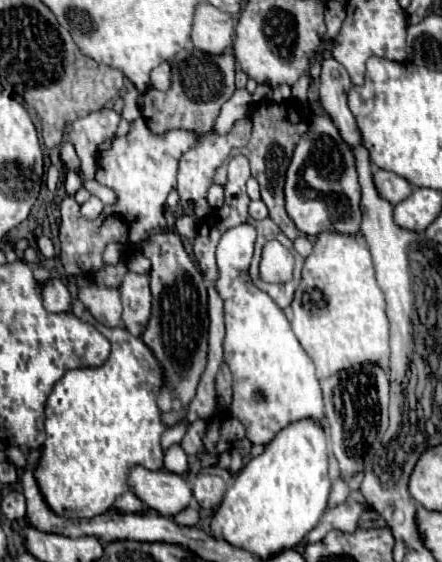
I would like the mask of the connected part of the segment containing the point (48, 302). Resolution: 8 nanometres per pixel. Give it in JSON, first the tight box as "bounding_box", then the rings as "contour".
{"bounding_box":[42,280,70,312],"contour":[[[48,280],[42,286],[42,304],[48,312],[68,312],[70,302],[70,292],[60,280]]]}

